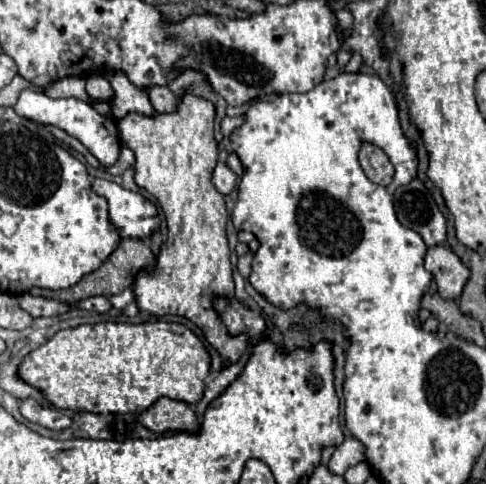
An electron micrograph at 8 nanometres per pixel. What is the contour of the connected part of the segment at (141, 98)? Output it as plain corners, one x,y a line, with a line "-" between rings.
108,70
104,76
114,90
114,102
112,102
114,118
120,120
122,114
128,114
130,110
140,114
154,114
154,108
150,106
150,100
146,98
146,94
140,88
136,88
126,78
126,74
122,74
120,70

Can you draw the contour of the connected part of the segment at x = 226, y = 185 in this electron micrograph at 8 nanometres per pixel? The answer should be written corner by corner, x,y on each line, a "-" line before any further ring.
220,162
220,164
214,168
212,182
214,182
214,186
218,188
218,192
228,194
228,192
236,186
236,174
230,170
230,166
228,166
226,162

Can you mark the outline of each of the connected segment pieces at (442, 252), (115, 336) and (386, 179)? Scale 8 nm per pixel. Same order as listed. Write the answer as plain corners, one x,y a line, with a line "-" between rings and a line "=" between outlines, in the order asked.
438,244
428,248
424,266
434,276
442,298
452,298
452,300
460,298
462,288
470,276
470,270
462,264
462,260
452,252
450,246
=
162,320
144,324
102,322
94,326
84,324
60,330
46,344
32,350
20,366
20,378
42,390
56,408
86,410
94,414
140,414
162,396
186,404
196,404
204,396
204,380
208,378
208,372
210,354
202,340
184,324
=
364,144
360,150
360,166
370,182
388,186
394,178
394,166
390,164
388,156
374,144

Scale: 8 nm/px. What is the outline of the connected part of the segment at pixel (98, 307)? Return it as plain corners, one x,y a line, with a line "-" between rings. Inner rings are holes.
92,296
92,298
86,298
82,302
78,302
80,308
86,308
86,310
96,310
96,312
108,312
112,308
110,300
106,296

